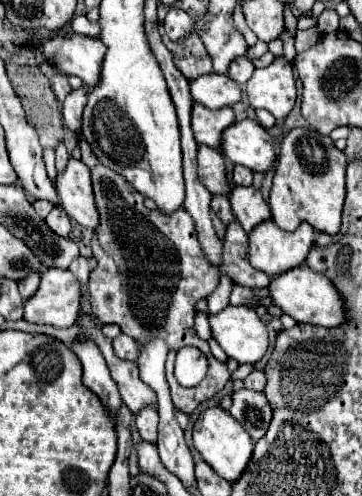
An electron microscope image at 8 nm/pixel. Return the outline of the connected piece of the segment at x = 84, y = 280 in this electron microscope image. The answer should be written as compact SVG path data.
M78 256L72 264L70 264L70 272L78 278L80 286L84 288L88 284L88 276L94 268L94 258L84 258L84 256Z

